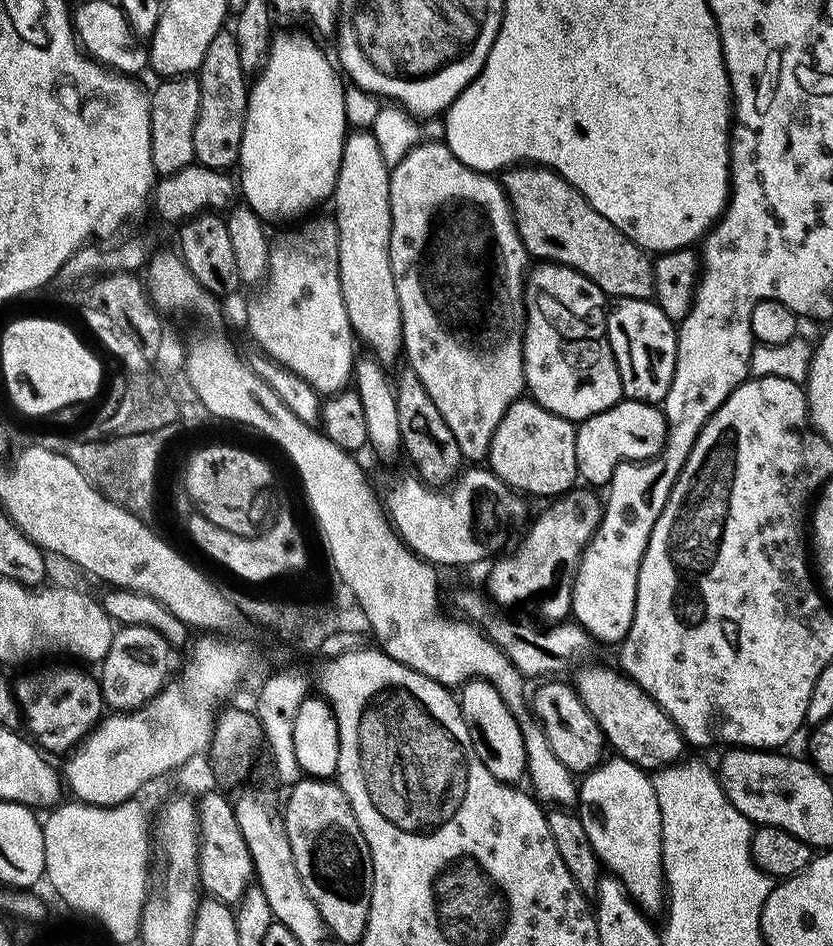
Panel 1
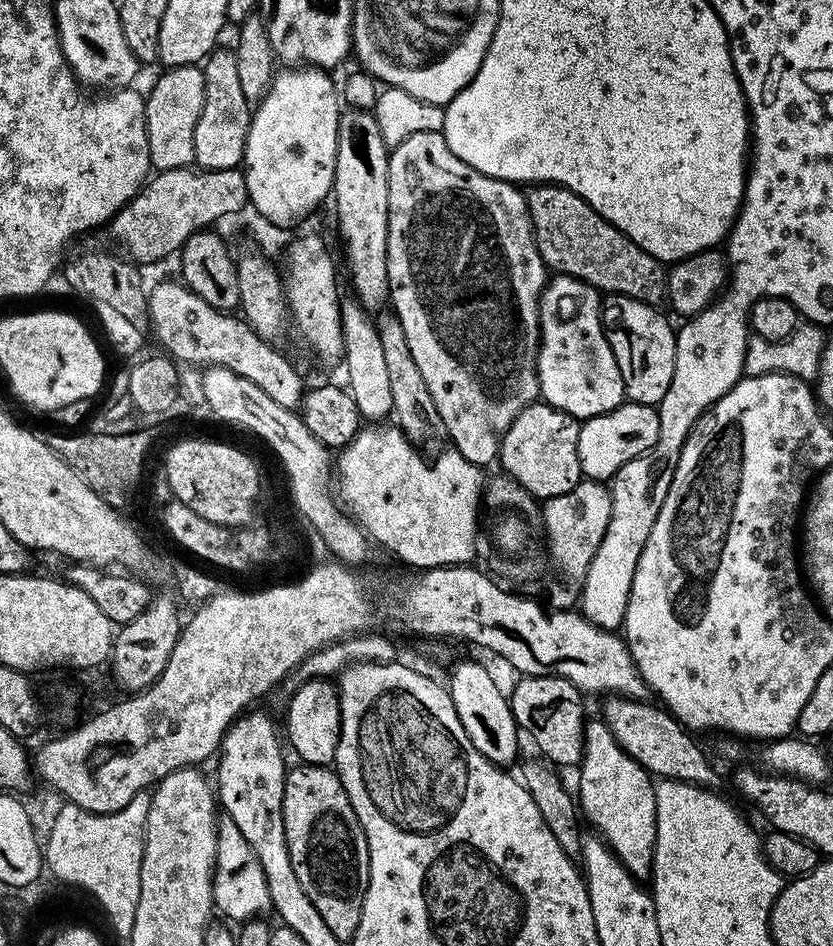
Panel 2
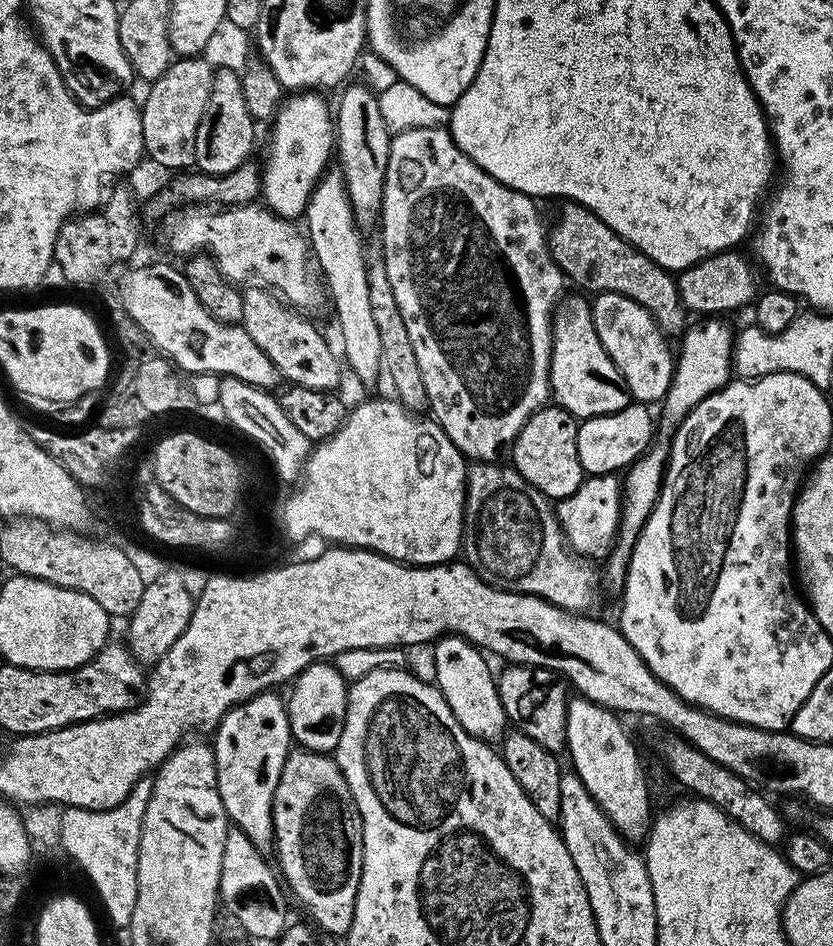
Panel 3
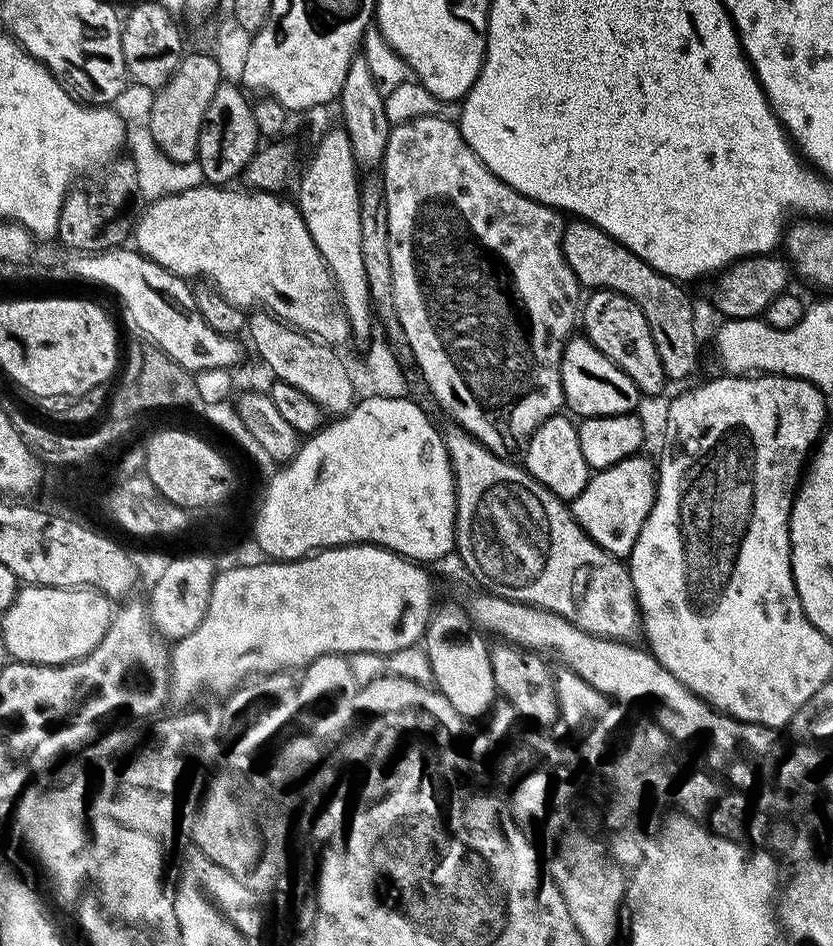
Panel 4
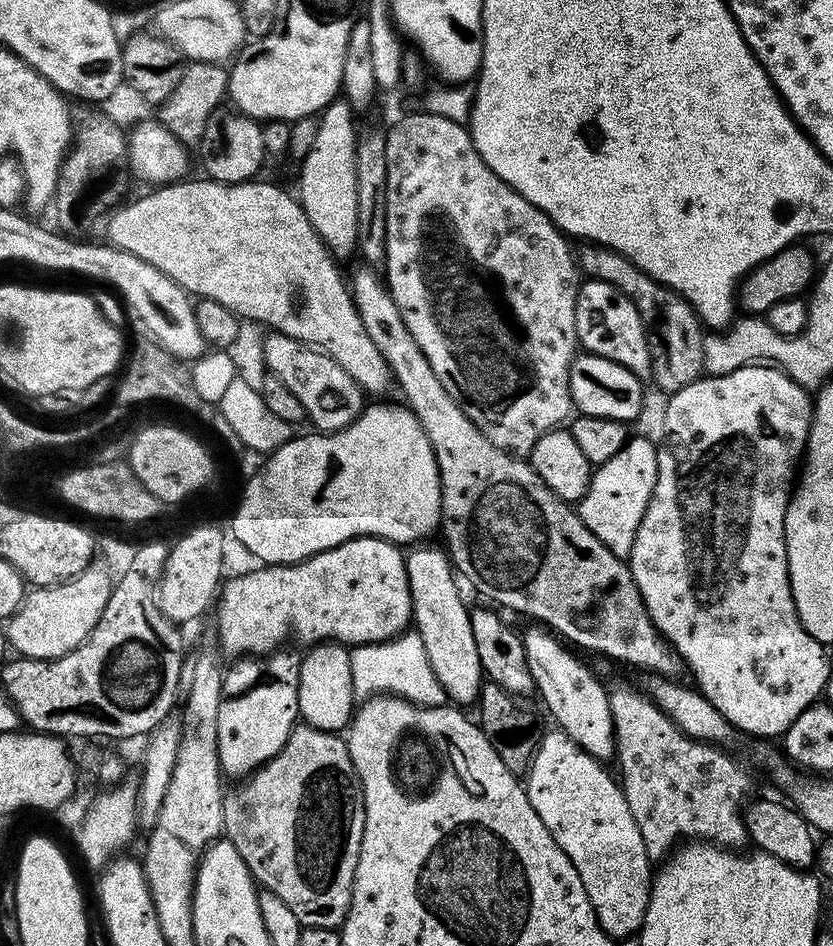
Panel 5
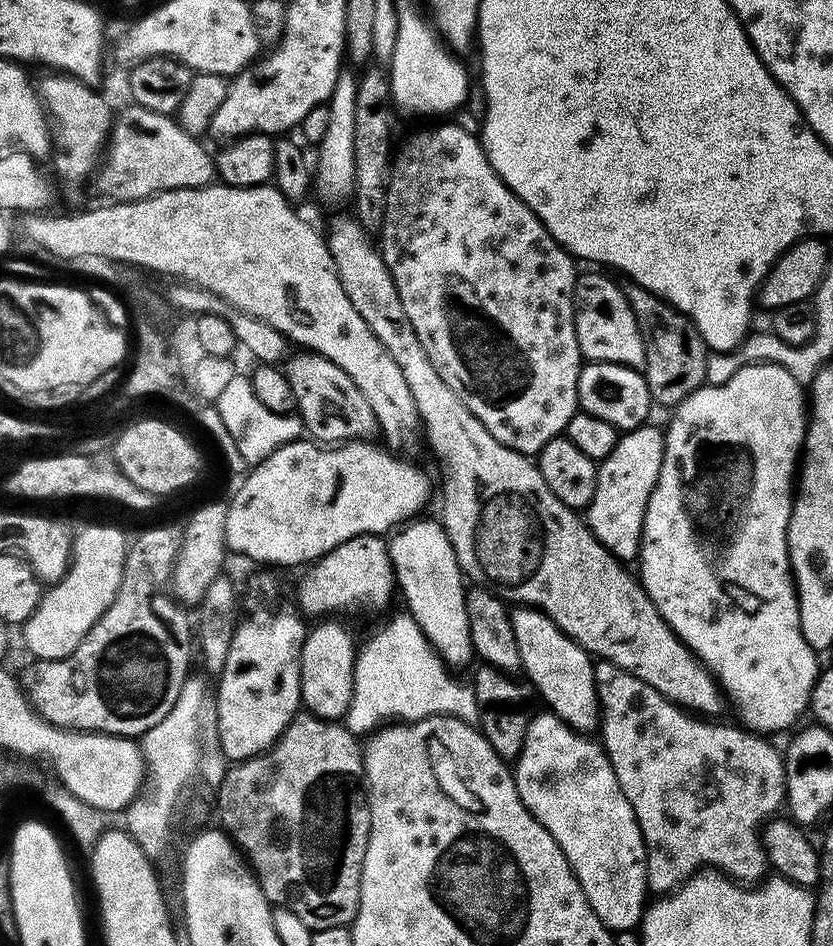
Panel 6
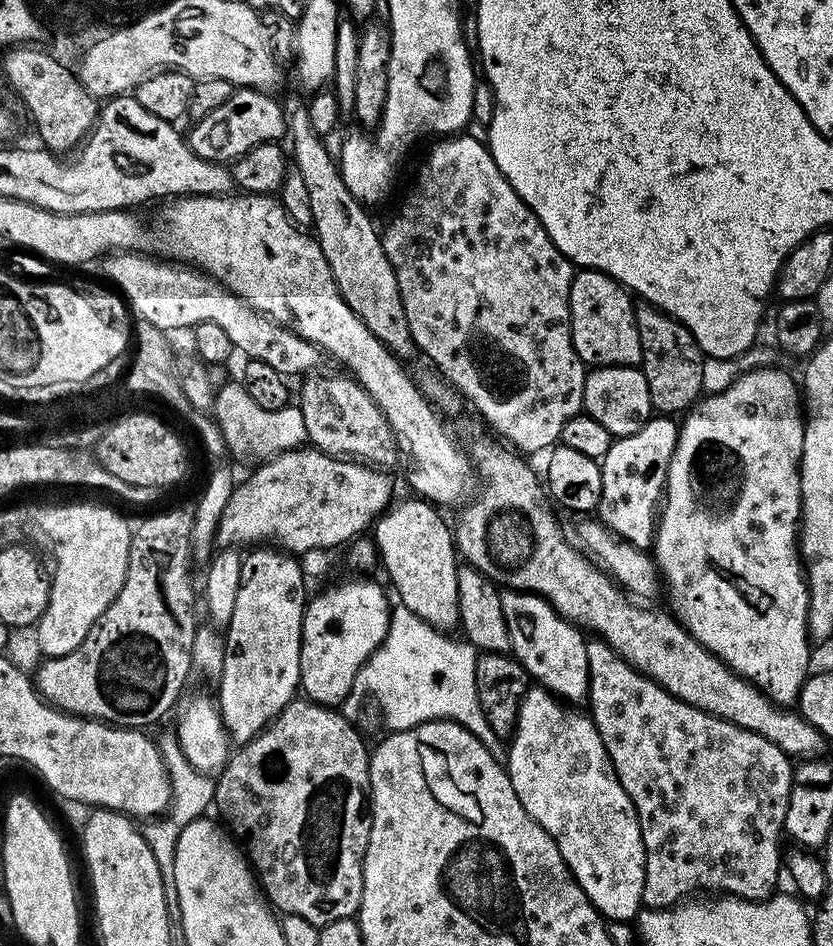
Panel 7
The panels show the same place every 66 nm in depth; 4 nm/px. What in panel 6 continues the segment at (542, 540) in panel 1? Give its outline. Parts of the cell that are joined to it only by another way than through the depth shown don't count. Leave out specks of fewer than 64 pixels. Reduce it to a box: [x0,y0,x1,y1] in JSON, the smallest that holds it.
[586,427,664,562]

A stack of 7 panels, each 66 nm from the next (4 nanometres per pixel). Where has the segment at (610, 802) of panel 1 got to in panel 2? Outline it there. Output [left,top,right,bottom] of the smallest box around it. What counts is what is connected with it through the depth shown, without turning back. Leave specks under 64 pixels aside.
[578,719,656,878]

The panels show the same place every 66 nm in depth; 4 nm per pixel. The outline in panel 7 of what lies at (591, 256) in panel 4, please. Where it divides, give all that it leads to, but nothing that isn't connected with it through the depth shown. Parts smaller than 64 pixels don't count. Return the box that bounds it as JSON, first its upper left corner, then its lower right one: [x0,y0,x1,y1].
[635,302,705,414]

